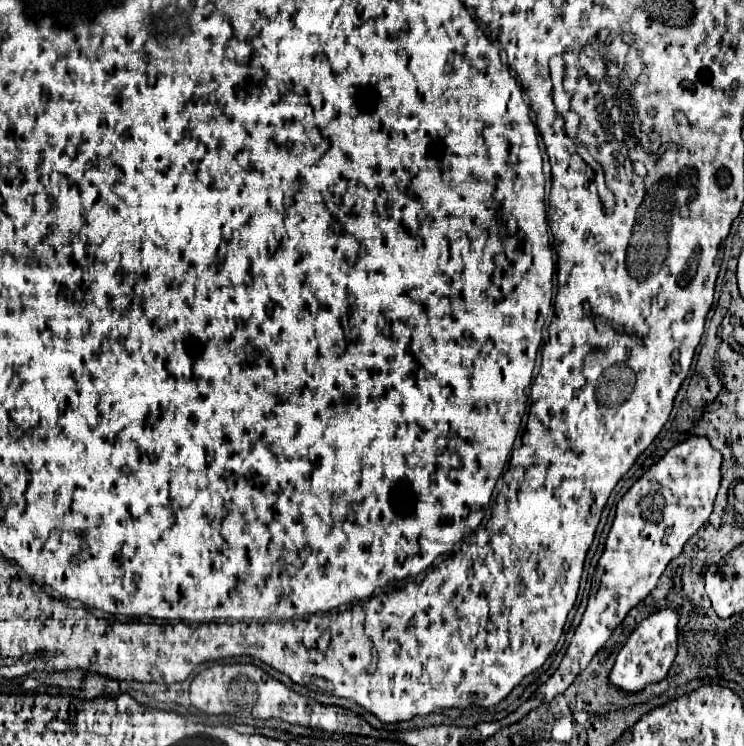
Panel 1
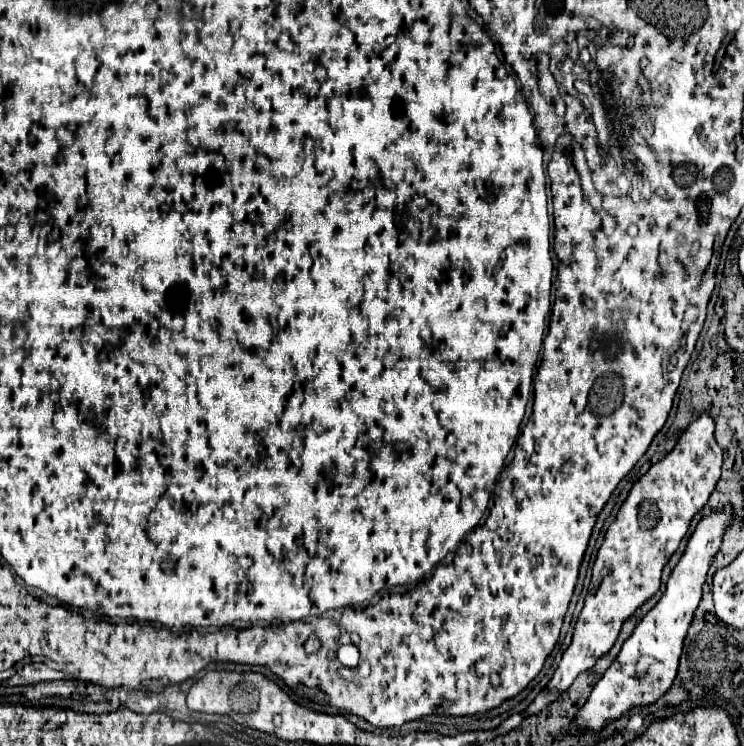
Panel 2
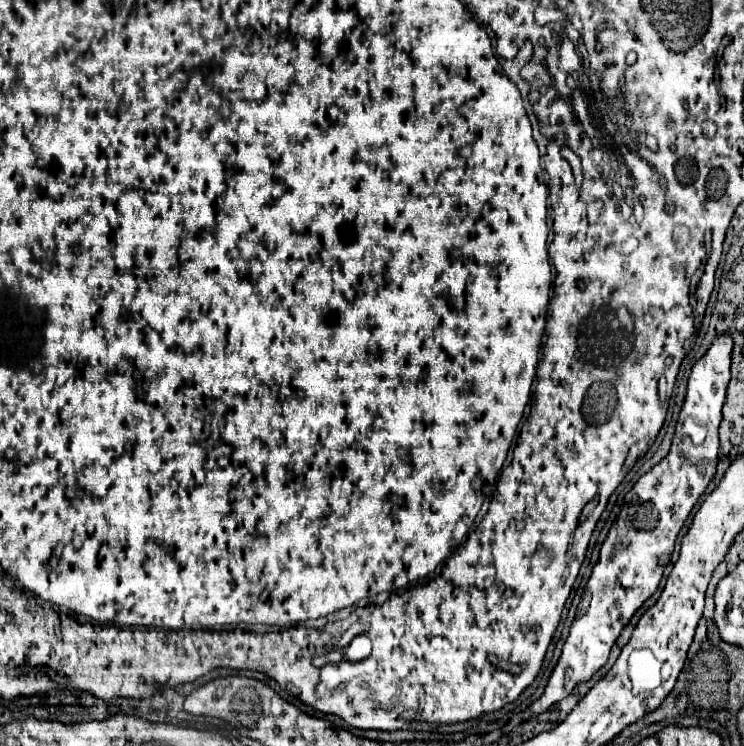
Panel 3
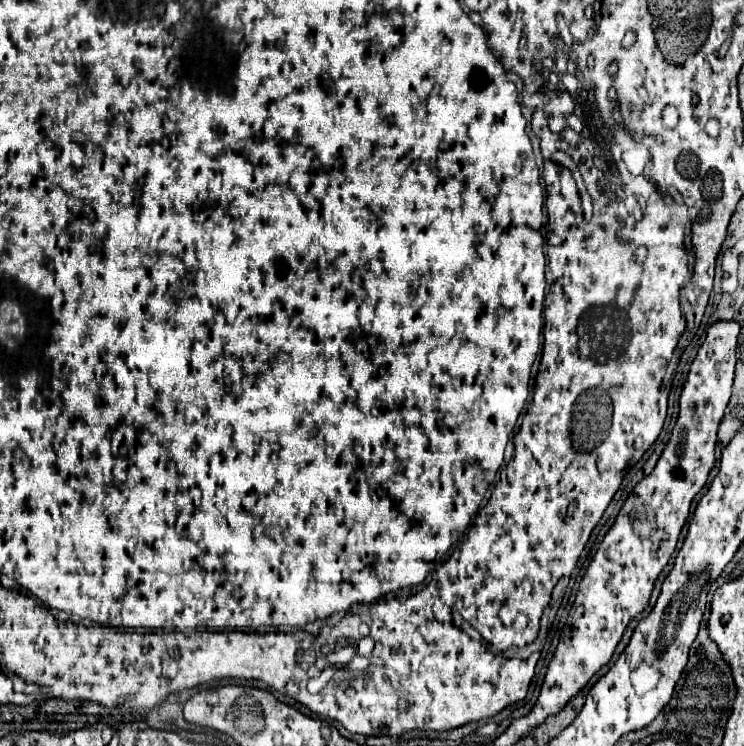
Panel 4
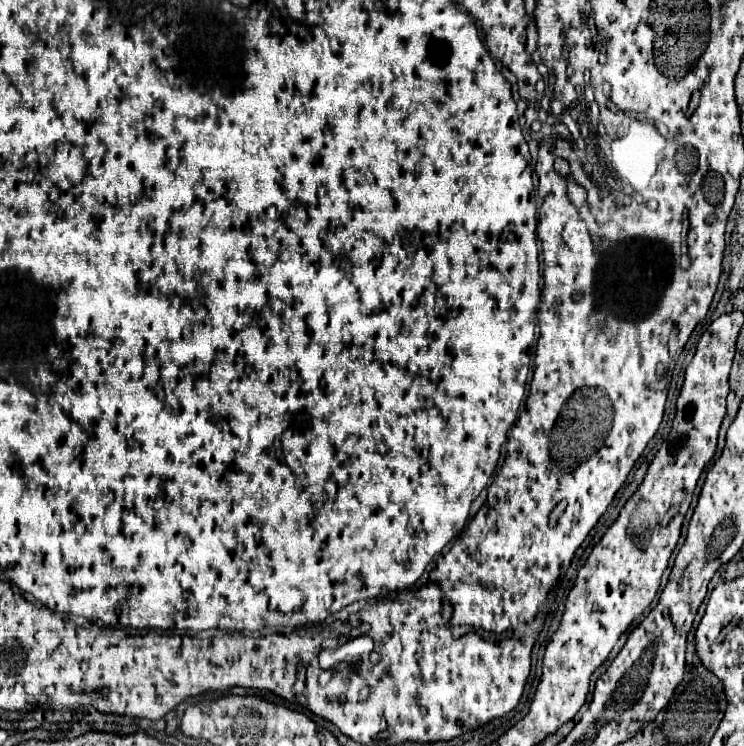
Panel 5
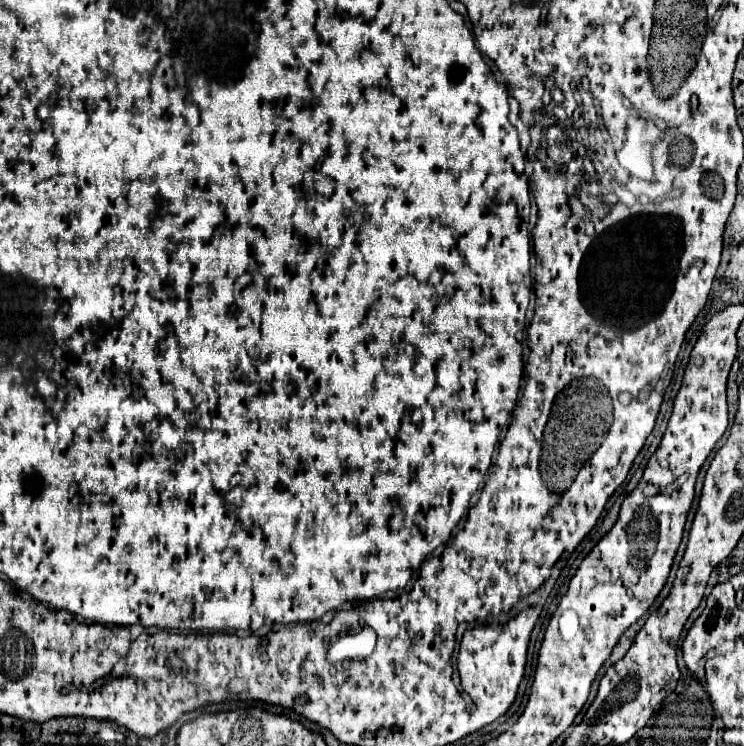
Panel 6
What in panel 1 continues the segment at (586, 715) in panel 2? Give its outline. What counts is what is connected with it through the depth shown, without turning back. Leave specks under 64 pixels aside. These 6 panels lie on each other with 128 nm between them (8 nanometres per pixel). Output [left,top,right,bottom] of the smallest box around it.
[610,608,678,692]

